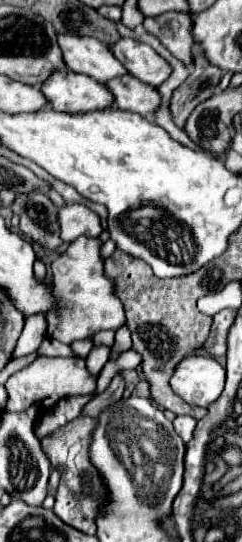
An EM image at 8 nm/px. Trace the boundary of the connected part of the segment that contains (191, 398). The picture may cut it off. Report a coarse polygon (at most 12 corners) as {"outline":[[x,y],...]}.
{"outline":[[190,355],[176,365],[170,387],[188,405],[220,397],[224,367]]}

